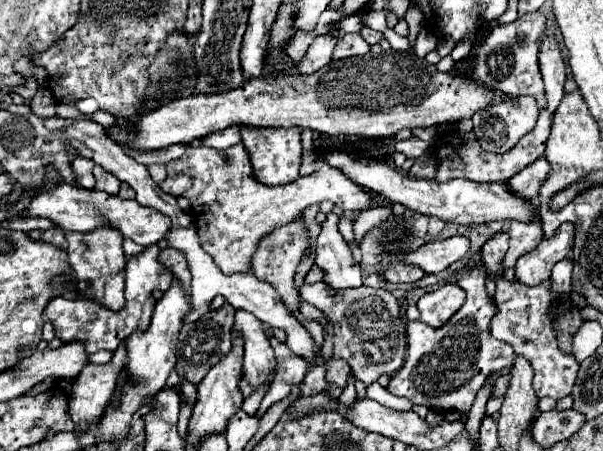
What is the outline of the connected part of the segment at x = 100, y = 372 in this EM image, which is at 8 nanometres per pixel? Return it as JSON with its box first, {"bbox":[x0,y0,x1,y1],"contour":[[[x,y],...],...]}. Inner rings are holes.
{"bbox":[69,344,125,426],"contour":[[[121,344],[109,364],[87,364],[79,372],[79,378],[75,378],[69,396],[69,414],[77,426],[81,422],[97,424],[97,418],[101,418],[115,390],[115,382],[119,378],[119,372],[123,370],[125,354],[125,344]]]}

